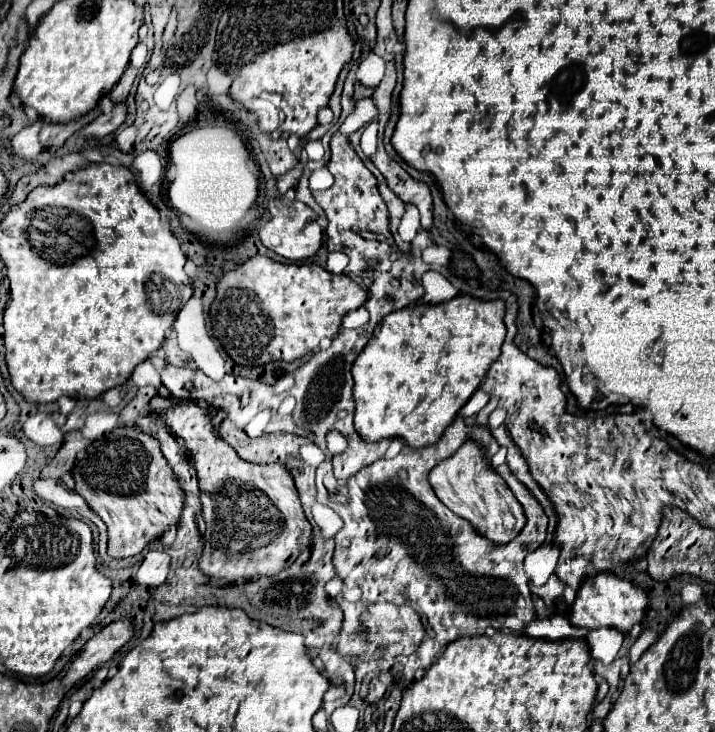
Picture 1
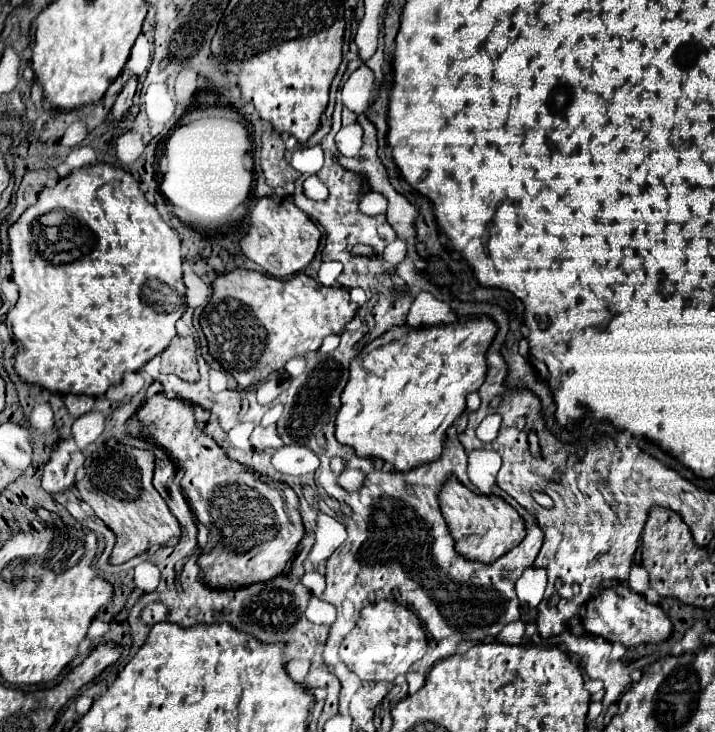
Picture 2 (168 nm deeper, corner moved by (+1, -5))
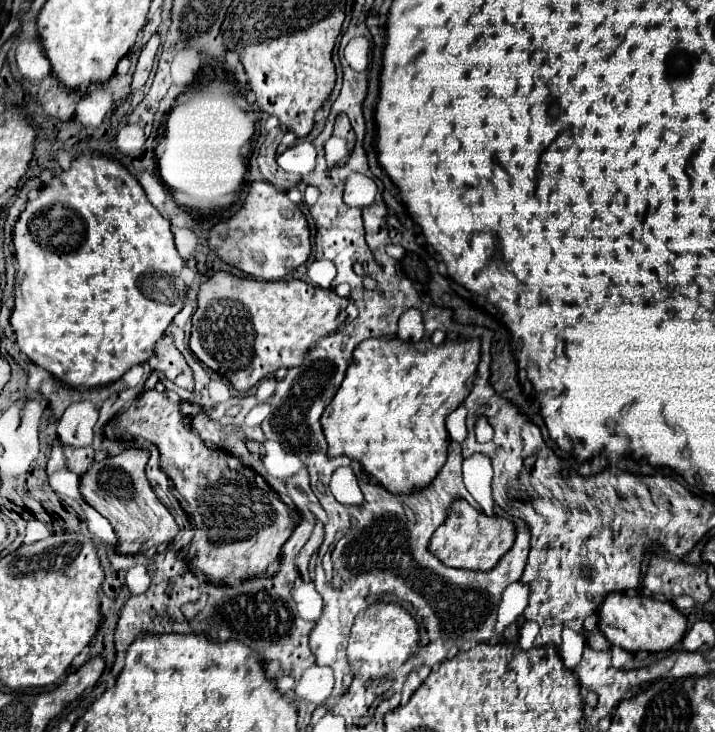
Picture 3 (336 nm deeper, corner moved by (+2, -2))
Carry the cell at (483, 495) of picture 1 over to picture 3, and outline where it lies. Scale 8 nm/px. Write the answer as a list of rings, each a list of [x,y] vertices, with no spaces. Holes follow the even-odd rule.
[[[458,497],[450,505],[446,521],[432,535],[430,551],[438,559],[442,559],[444,565],[472,569],[472,571],[488,571],[514,545],[514,539],[516,539],[516,527],[512,521],[496,515],[488,517],[482,511],[474,509],[466,499]]]

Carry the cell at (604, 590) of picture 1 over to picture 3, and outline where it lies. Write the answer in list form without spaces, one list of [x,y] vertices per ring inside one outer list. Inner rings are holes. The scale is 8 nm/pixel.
[[[610,593],[602,607],[598,609],[598,629],[610,641],[610,645],[618,645],[624,651],[666,651],[674,647],[684,631],[686,631],[686,617],[674,609],[670,601],[644,597],[640,593],[626,595],[626,593]]]

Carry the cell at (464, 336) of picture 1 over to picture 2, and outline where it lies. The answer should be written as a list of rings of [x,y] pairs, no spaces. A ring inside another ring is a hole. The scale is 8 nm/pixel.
[[[463,318],[449,326],[395,326],[369,342],[351,360],[351,376],[341,394],[341,410],[335,420],[337,442],[351,446],[357,456],[381,458],[395,472],[409,472],[435,462],[443,452],[445,430],[465,412],[467,394],[477,392],[485,380],[485,354],[495,334],[497,326],[489,318]]]

